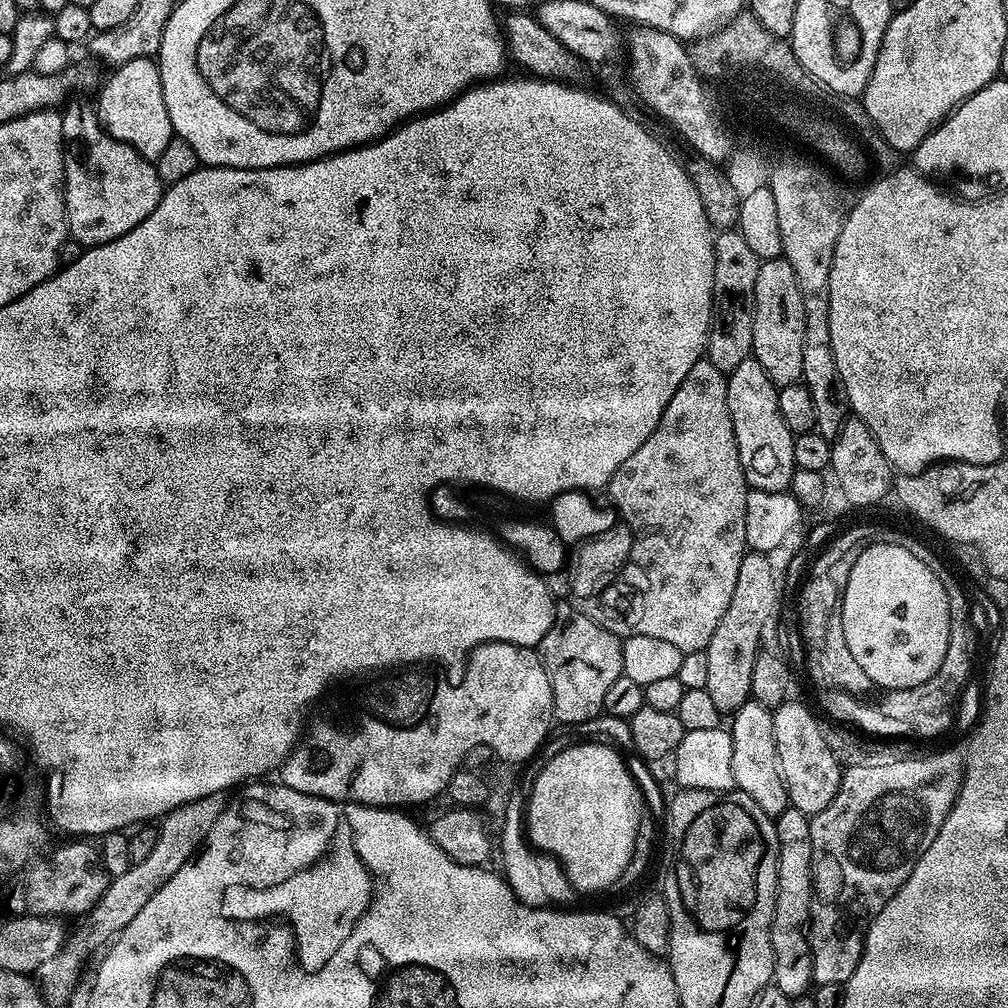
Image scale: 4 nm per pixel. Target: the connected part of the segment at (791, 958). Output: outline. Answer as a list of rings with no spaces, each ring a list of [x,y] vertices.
[[[788,807],[781,816],[775,817],[778,834],[778,862],[776,863],[776,905],[772,915],[772,949],[774,950],[774,987],[789,998],[803,996],[813,987],[812,951],[808,945],[806,925],[812,911],[812,839],[808,815],[797,808]]]

